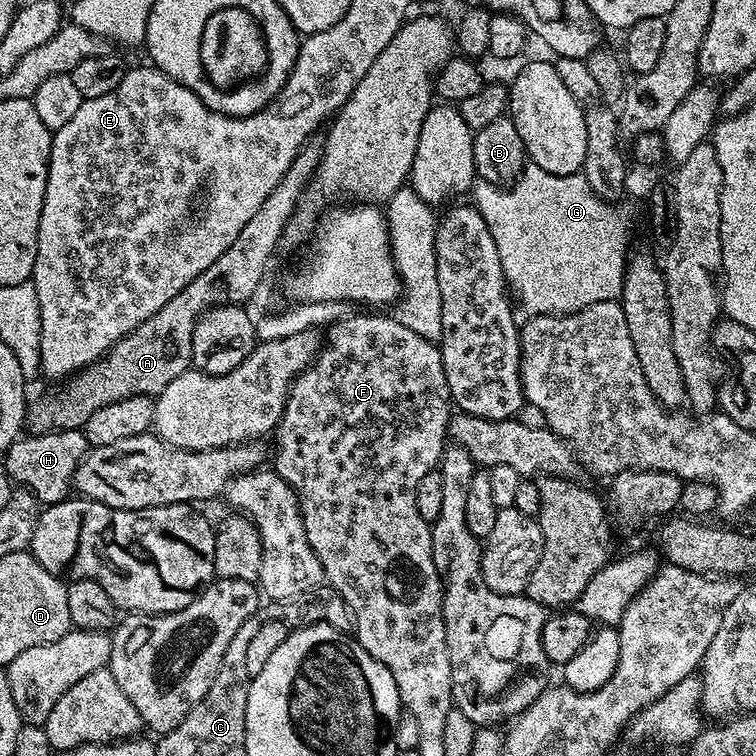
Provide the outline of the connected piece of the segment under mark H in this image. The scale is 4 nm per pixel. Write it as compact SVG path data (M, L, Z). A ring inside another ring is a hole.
M63 428L60 432L24 434L3 453L2 468L8 473L8 479L13 485L31 492L41 505L47 506L69 499L78 466L89 451L89 442L84 437L83 431L78 428Z

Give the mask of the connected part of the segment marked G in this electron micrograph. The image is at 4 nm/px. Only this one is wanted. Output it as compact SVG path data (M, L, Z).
M528 162L515 183L497 192L500 193L496 196L494 231L504 279L520 295L520 304L529 317L565 316L594 302L619 301L630 259L628 220L615 203L603 200L590 190L590 182L586 182L583 174L546 174L546 170Z

